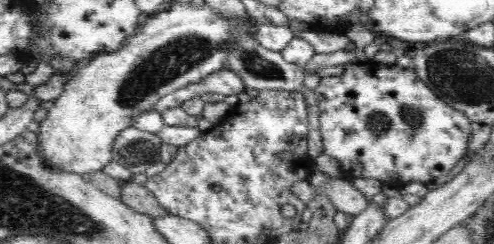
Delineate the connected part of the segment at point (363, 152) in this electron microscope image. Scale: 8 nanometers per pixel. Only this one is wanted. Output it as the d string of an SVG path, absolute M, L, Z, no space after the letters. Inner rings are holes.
M376 62L362 65L362 67L356 65L356 67L348 67L348 71L342 73L340 77L322 78L320 84L313 91L320 108L319 121L323 153L334 157L334 159L340 163L342 173L340 177L346 180L376 179L380 181L380 183L388 183L388 185L400 185L400 183L423 183L426 185L426 183L434 183L434 181L438 181L438 179L446 177L446 175L452 171L452 167L469 153L470 140L474 138L474 125L470 122L470 117L440 100L440 98L432 92L432 89L418 78L413 68L402 68L397 65L388 67Z

